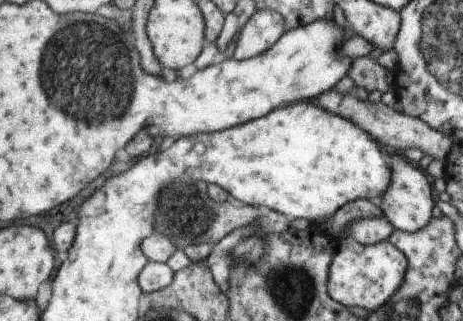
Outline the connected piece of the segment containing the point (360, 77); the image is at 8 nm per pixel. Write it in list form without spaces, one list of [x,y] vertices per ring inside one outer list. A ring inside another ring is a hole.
[[[369,56],[353,58],[352,67],[347,75],[354,81],[354,86],[362,87],[369,92],[384,93],[394,90],[392,73]]]

